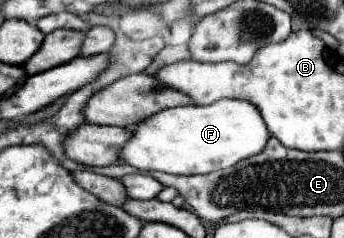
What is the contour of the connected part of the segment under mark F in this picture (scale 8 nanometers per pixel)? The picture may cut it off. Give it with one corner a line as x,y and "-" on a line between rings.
221,99
207,107
183,105
163,109
141,123
129,127
131,141
127,141
119,153
119,159
131,167
161,167
175,171
215,171
235,165
259,153
269,131
259,117
259,111
247,101

